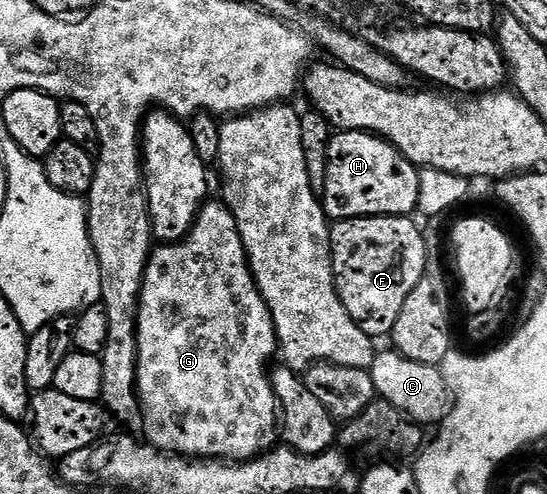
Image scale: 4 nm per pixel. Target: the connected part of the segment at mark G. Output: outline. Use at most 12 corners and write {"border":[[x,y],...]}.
{"border":[[206,200],[149,255],[137,400],[162,453],[279,441],[275,323]]}

